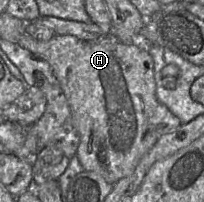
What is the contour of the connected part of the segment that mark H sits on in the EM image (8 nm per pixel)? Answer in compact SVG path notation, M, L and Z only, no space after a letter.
M27 32L19 37L18 44L51 65L66 96L73 123L79 133L80 143L76 157L84 170L101 175L112 185L131 175L141 157L159 138L176 131L182 124L156 97L154 65L147 45L126 44L116 38L82 40L70 35L55 35L49 41L40 41L32 38Z

